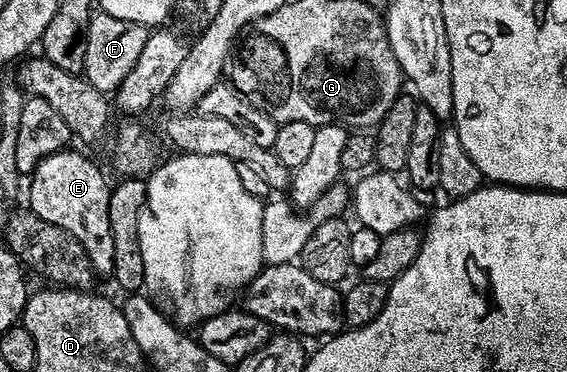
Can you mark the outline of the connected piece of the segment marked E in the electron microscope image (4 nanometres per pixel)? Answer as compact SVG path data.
M71 151L57 152L39 164L32 177L29 208L45 222L73 234L83 244L97 275L110 277L114 259L113 232L109 221L112 187L95 163Z

